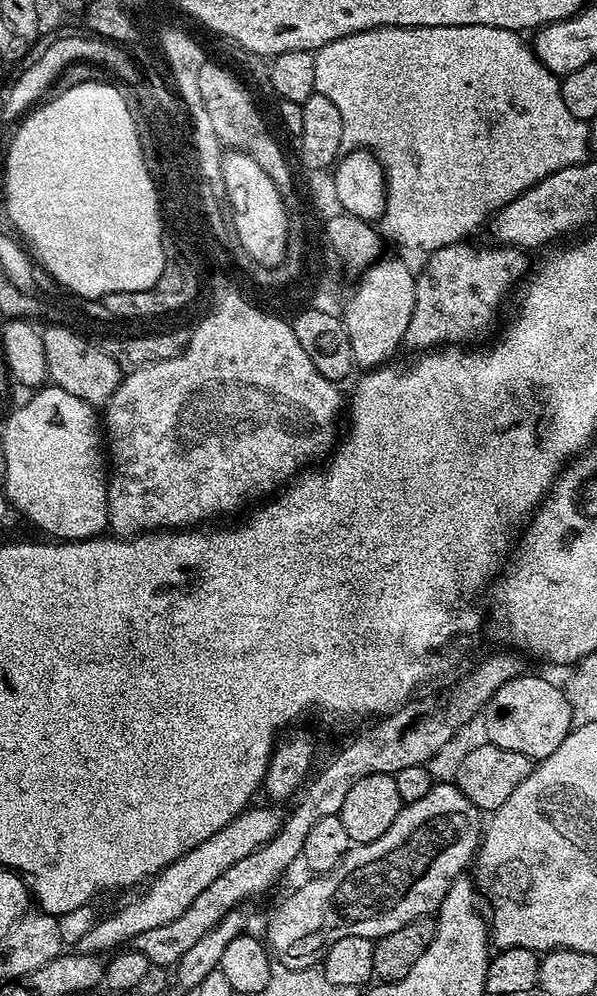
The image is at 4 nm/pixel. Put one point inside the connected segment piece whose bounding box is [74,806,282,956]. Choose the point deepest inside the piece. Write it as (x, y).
(169, 897)

